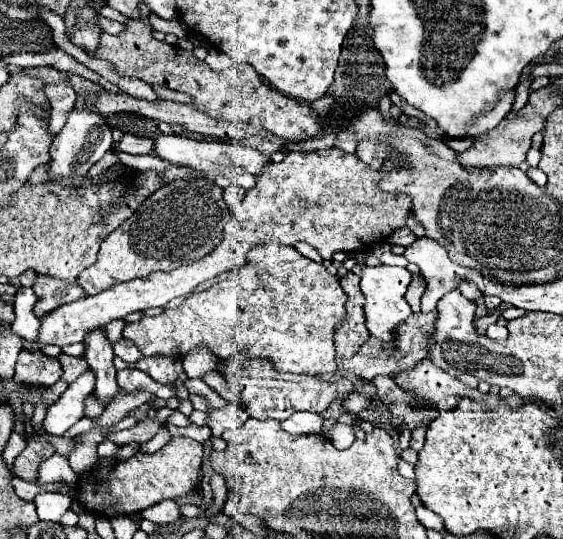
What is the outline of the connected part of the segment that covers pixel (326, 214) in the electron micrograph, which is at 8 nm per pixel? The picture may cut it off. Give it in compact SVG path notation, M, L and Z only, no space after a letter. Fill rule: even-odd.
M331 147L331 149L323 149L323 151L309 151L309 153L303 153L303 151L287 153L281 163L269 163L269 167L265 167L265 171L255 177L255 181L257 181L255 187L245 193L241 207L237 211L233 211L231 221L225 225L225 235L223 235L221 243L217 243L217 247L207 257L203 257L195 263L189 263L189 265L181 265L169 273L159 271L145 279L117 283L115 287L105 289L97 295L67 303L67 305L51 311L49 315L45 315L41 319L39 341L37 343L23 341L23 347L31 349L31 351L41 349L41 345L47 345L47 343L65 347L65 345L83 341L87 331L91 331L95 327L103 327L103 325L111 323L113 319L123 319L133 311L143 311L149 307L163 307L175 297L193 293L193 289L199 283L203 283L211 277L217 277L219 273L231 271L235 267L243 267L247 263L247 251L253 249L257 243L263 243L265 239L277 239L283 245L295 245L299 241L305 241L311 247L315 247L319 251L319 255L327 261L331 261L333 253L337 253L337 251L345 251L345 253L371 251L375 245L387 241L387 237L393 231L405 227L405 221L411 215L409 195L389 195L389 193L381 191L379 189L381 175L385 175L385 161L379 169L373 169L371 165L365 165L355 153L345 153L339 147Z

